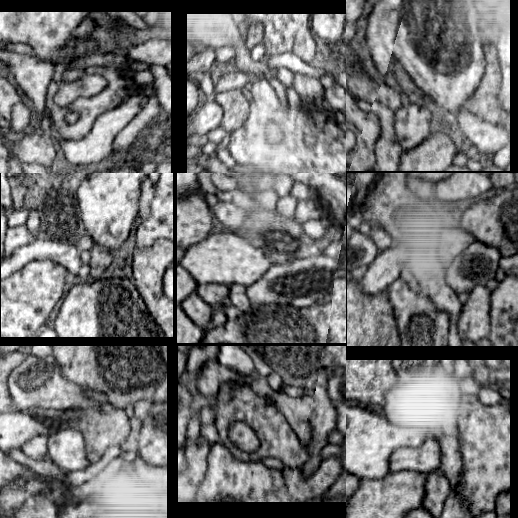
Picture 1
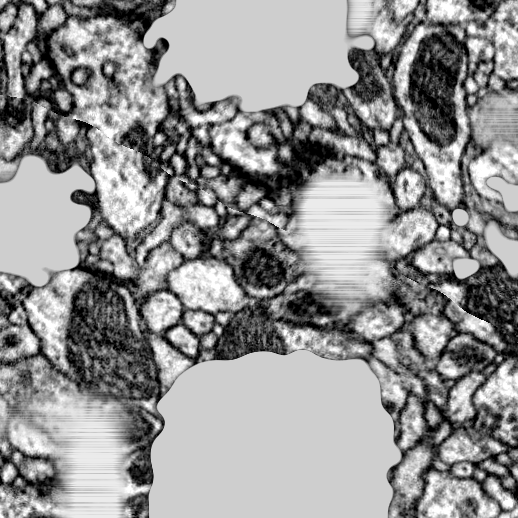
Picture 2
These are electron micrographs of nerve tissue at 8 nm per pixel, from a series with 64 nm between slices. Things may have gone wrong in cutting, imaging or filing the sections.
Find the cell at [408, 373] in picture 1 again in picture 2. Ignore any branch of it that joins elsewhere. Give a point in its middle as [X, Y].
[388, 391]

